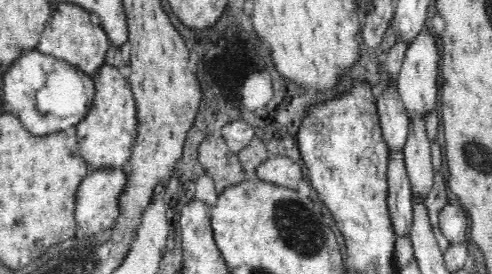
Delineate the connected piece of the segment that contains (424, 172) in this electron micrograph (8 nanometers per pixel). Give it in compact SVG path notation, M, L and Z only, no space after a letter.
M424 117L409 120L409 133L402 151L412 192L425 200L434 180L434 168Z

